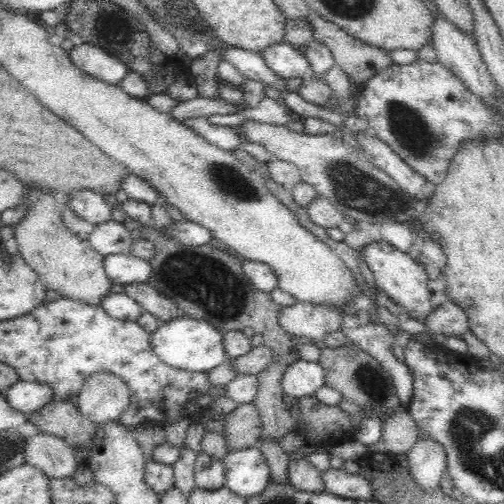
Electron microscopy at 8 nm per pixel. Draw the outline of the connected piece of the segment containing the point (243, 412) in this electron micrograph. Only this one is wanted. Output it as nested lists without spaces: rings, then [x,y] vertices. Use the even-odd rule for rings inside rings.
[[[254,401],[239,404],[225,415],[224,426],[230,451],[257,446],[261,439],[262,422]]]

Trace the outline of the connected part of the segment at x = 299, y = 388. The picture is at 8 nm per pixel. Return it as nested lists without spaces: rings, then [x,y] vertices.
[[[302,359],[289,364],[282,376],[282,390],[293,398],[313,395],[324,386],[324,369],[317,362]]]

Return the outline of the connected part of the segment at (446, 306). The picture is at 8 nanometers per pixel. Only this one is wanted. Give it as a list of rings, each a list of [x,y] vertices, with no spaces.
[[[450,299],[437,306],[434,312],[430,312],[422,323],[428,327],[428,331],[460,338],[469,330],[468,315]]]

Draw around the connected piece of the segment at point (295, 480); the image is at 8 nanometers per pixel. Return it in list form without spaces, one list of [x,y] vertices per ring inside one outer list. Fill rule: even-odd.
[[[290,454],[289,458],[290,485],[298,491],[322,493],[325,492],[325,485],[320,473],[307,458],[296,458]]]

